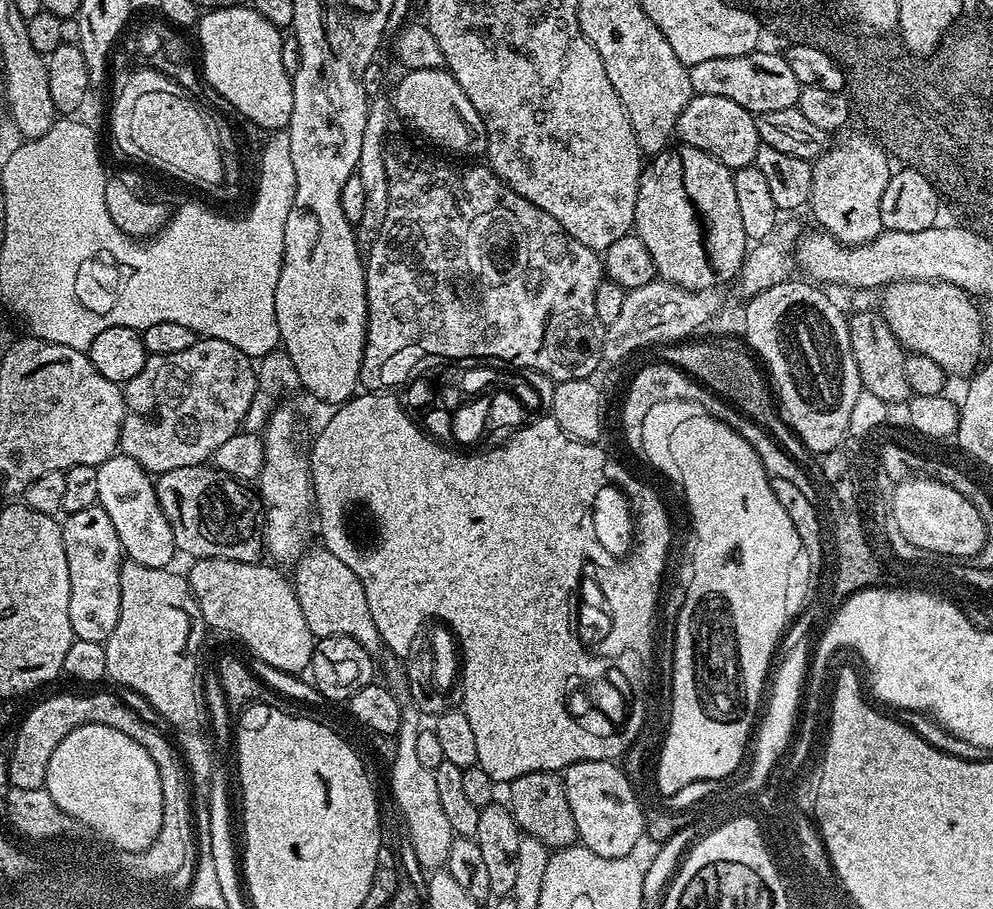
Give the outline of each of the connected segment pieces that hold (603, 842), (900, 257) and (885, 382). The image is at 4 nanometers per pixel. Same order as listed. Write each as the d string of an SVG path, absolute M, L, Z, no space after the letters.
M591 760L572 764L563 773L564 794L576 823L579 843L606 860L633 855L636 843L645 835L645 813L640 813L633 785L612 760Z
M935 224L920 232L883 229L879 235L857 244L846 244L823 230L799 239L796 258L806 268L809 279L818 284L846 284L856 288L874 288L897 280L930 280L951 282L972 289L969 273L967 233L956 226Z
M872 312L854 313L848 320L848 337L854 362L858 366L861 389L874 394L874 398L878 398L886 405L907 405L913 394L910 390L910 382L906 382L906 366L904 365L906 350L885 323L883 315L876 313L875 316Z

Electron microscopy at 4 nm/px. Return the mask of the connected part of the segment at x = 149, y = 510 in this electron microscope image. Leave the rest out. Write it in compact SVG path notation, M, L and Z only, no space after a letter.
M117 454L98 467L98 504L110 514L114 530L118 530L120 547L127 559L146 567L168 568L178 556L172 533L173 521L164 517L161 501L156 498L156 486L147 468L134 458Z

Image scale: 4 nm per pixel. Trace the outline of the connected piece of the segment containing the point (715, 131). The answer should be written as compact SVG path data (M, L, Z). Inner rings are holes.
M693 95L676 119L675 135L680 144L689 144L692 148L710 153L730 170L749 167L755 161L761 143L755 115L738 106L738 102L730 102L730 98L717 96Z

